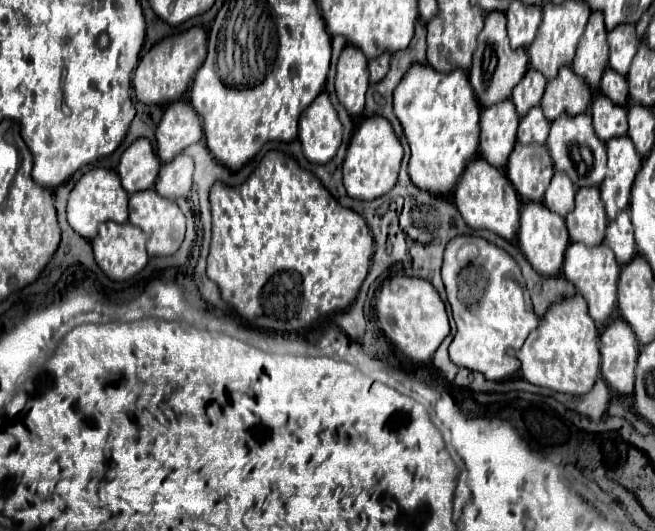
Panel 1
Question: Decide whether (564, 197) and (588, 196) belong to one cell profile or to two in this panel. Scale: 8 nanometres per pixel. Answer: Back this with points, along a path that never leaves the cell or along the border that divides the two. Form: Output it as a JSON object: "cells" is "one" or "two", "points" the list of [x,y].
{"cells":"two","points":[[565,217],[570,213],[570,210],[574,209],[575,195],[577,189]]}

